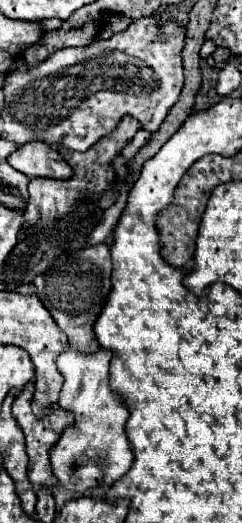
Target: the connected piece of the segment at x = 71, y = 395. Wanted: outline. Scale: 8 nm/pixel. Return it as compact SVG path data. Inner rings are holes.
M68 348L56 360L58 370L64 374L58 404L74 414L74 424L68 426L52 446L50 464L58 482L70 492L86 492L92 486L112 486L134 462L134 450L126 436L128 410L108 386L110 358L112 352L108 350L82 354Z

